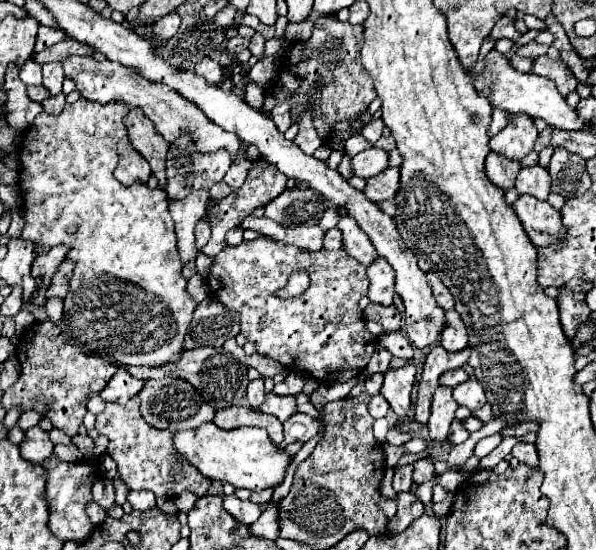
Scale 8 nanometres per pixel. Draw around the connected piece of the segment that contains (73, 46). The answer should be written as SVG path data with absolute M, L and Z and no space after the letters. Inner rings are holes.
M66 37L64 41L60 41L60 43L56 43L56 45L50 45L48 49L36 53L34 59L36 59L40 65L44 65L44 63L48 63L48 61L64 61L64 59L70 57L70 55L86 55L86 57L88 57L88 55L92 55L92 53L94 53L94 51L90 51L90 47L78 43L76 39Z

